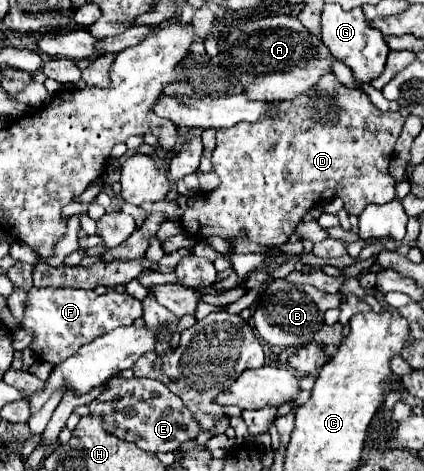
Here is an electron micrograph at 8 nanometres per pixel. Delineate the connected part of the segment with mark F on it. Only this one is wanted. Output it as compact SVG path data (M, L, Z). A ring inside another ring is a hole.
M32 288L26 298L26 318L22 328L34 334L34 340L30 348L34 350L36 358L56 366L60 360L72 356L84 342L92 342L98 336L104 336L106 332L112 332L120 326L132 326L136 318L143 314L142 302L136 300L130 294L118 294L114 290L108 290L104 296L98 296L94 290L60 290L60 288Z

